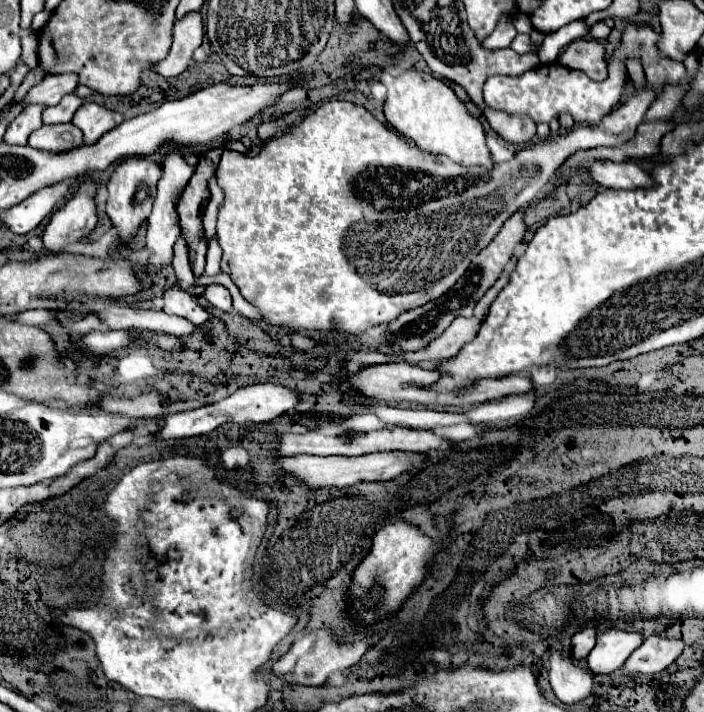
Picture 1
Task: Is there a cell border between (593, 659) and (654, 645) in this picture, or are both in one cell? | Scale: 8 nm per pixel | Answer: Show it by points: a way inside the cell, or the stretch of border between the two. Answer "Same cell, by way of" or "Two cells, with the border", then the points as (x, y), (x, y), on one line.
Two cells, with the border (620, 671), (627, 658), (641, 646), (644, 637)

